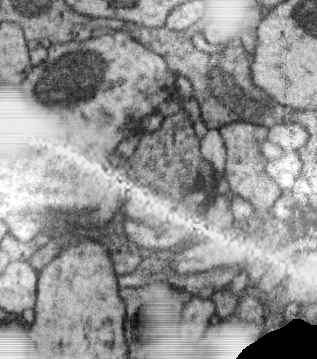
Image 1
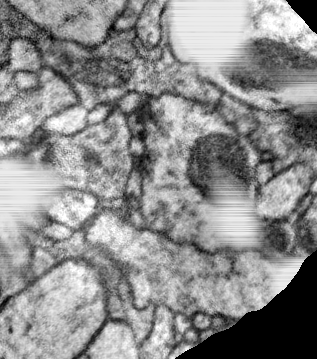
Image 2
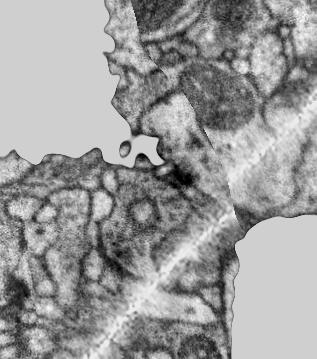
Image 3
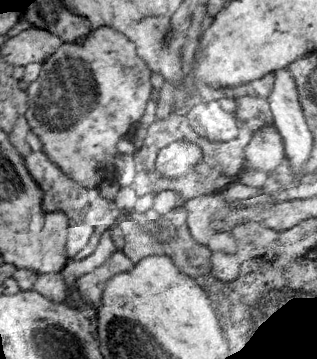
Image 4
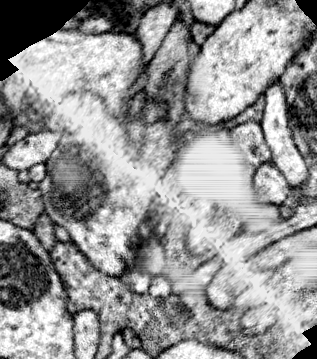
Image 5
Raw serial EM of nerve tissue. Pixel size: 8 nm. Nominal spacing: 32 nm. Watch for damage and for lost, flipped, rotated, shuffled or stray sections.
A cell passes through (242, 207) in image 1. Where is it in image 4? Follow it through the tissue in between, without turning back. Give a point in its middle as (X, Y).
(235, 193)

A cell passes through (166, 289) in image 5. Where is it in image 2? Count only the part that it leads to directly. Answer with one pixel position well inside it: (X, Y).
(132, 103)

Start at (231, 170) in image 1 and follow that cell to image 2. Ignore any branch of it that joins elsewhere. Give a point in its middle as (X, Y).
(25, 113)

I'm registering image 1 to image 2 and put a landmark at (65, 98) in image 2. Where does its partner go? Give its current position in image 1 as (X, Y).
(230, 133)

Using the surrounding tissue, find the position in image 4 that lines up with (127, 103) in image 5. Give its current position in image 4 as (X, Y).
(152, 52)

